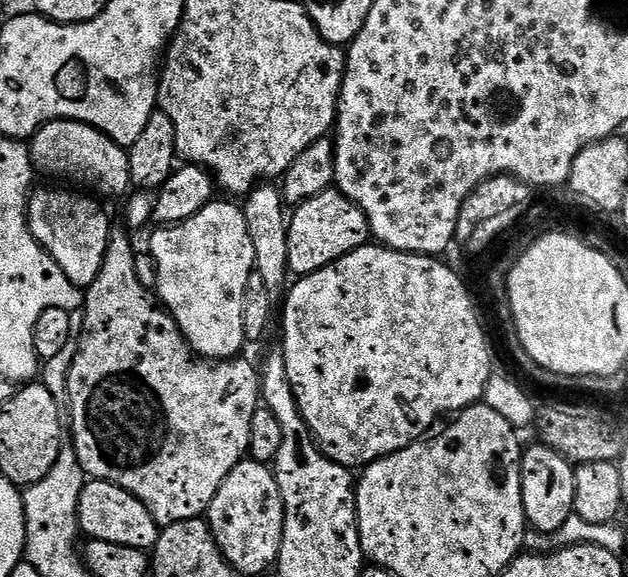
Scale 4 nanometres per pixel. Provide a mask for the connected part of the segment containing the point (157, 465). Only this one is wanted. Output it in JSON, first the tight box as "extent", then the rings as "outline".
{"extent":[68,229,260,527],"outline":[[[111,229],[110,243],[104,252],[104,264],[100,264],[100,276],[92,280],[90,286],[84,290],[84,324],[82,333],[77,335],[78,351],[76,360],[72,360],[72,372],[68,376],[68,396],[72,408],[72,420],[68,430],[74,433],[72,445],[84,472],[91,479],[99,482],[111,482],[124,488],[132,496],[136,496],[152,512],[158,521],[159,527],[171,526],[180,520],[192,520],[205,515],[207,508],[212,504],[212,496],[220,492],[220,484],[240,464],[250,449],[250,433],[252,432],[252,416],[260,409],[260,370],[257,365],[246,359],[246,356],[223,358],[221,360],[203,360],[197,357],[186,342],[186,337],[180,332],[176,320],[167,312],[165,306],[158,301],[155,291],[140,282],[134,271],[134,257],[136,248],[130,243],[125,229]]]}

